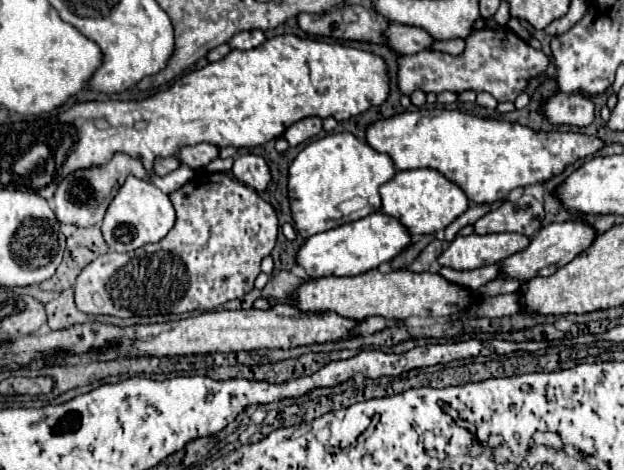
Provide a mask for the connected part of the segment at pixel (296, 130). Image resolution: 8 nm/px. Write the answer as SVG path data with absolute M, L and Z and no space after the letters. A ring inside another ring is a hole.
M307 117L307 119L293 123L283 135L291 147L297 147L299 143L315 137L319 131L321 131L321 119L319 117Z

